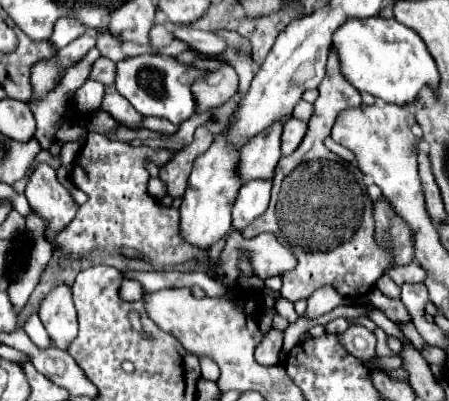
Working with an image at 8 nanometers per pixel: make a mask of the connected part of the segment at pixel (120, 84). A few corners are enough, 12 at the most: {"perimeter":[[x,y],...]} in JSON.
{"perimeter":[[142,54],[116,64],[114,86],[138,114],[180,126],[206,72]]}

